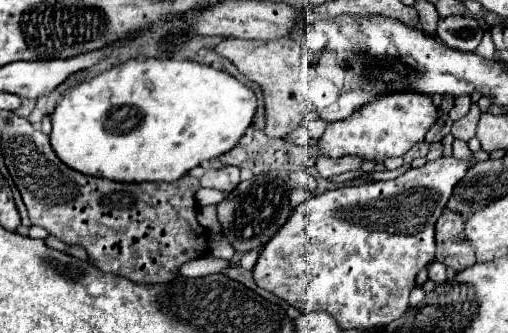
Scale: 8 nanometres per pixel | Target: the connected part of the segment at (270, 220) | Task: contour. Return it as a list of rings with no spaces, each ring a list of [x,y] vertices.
[[[260,174],[252,180],[240,182],[236,190],[232,190],[218,206],[218,222],[222,226],[222,234],[238,252],[250,252],[254,248],[264,246],[290,218],[290,186],[282,176]]]

